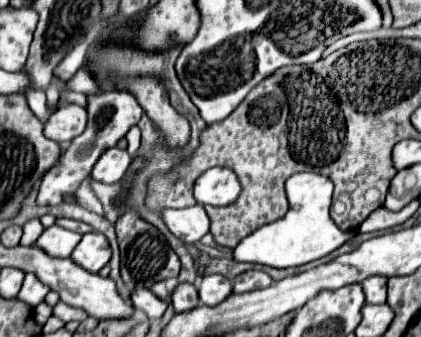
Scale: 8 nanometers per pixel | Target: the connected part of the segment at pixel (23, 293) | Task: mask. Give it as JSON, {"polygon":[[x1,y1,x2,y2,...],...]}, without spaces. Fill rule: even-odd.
{"polygon":[[27,273,25,275,25,281,23,281,23,287,21,287,19,295,17,295,17,299,21,299,21,301,29,303,31,307,35,307,35,305,39,305,45,299,45,295,49,291,51,289,45,283,41,283,35,273]]}

